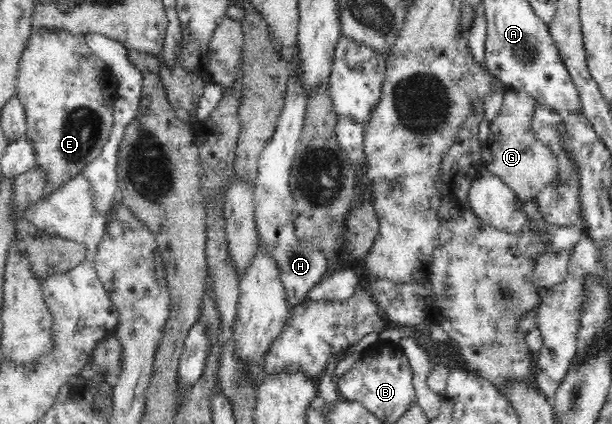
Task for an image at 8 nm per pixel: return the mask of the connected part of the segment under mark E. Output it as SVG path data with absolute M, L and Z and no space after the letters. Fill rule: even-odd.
M41 28L28 37L19 62L16 94L26 111L26 136L34 146L36 166L47 173L47 188L43 197L45 200L54 190L82 175L82 170L102 152L114 124L116 87L116 81L111 78L105 62L92 52L82 35L73 35L62 29Z

